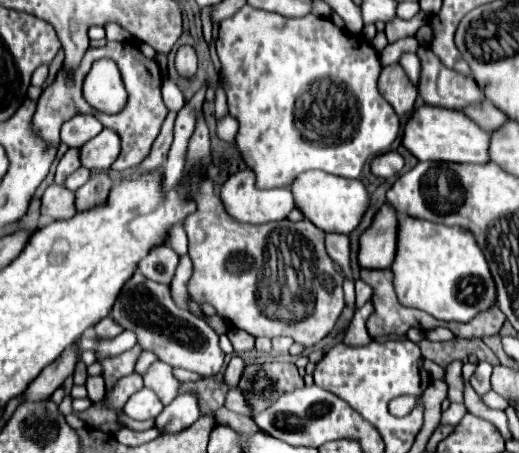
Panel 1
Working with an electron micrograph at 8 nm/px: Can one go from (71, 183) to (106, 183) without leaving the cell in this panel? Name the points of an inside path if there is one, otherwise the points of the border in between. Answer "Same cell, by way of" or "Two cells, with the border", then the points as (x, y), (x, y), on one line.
Two cells, with the border (75, 192), (76, 190), (78, 190), (78, 188), (81, 188), (90, 179), (92, 172)

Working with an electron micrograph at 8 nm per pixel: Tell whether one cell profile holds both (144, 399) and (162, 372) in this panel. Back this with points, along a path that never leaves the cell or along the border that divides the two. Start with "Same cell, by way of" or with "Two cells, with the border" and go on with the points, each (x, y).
Two cells, with the border (143, 387), (153, 390), (156, 393), (156, 396), (158, 396), (158, 398), (160, 399), (160, 402), (162, 402), (162, 404), (165, 407)

